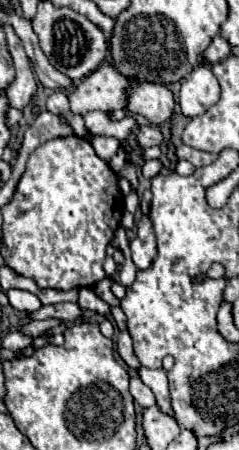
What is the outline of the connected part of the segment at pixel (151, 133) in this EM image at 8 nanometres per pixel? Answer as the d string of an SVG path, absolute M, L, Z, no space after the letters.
M141 124L137 128L137 142L139 146L145 150L145 148L151 148L151 146L159 146L163 142L163 134L157 126L149 126L149 124Z

